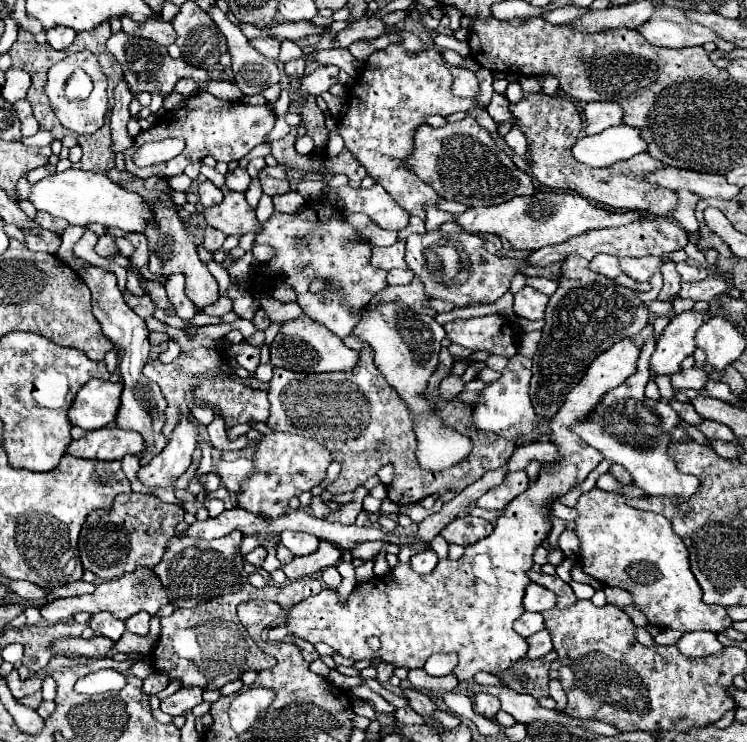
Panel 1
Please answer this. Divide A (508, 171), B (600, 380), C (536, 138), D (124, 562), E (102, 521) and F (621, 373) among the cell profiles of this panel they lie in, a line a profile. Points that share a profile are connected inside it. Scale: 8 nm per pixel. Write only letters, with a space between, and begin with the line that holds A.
A
B F
C
D E

